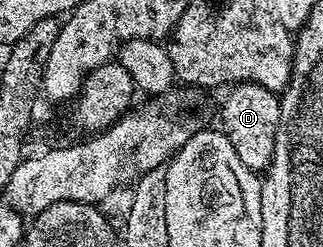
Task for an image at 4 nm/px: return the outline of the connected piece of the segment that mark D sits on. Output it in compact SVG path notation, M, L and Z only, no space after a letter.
M242 82L231 88L232 91L224 99L224 108L220 111L220 119L224 136L234 145L234 153L238 153L242 165L257 173L267 172L274 157L276 135L280 132L281 96L275 91L264 88L260 84Z

